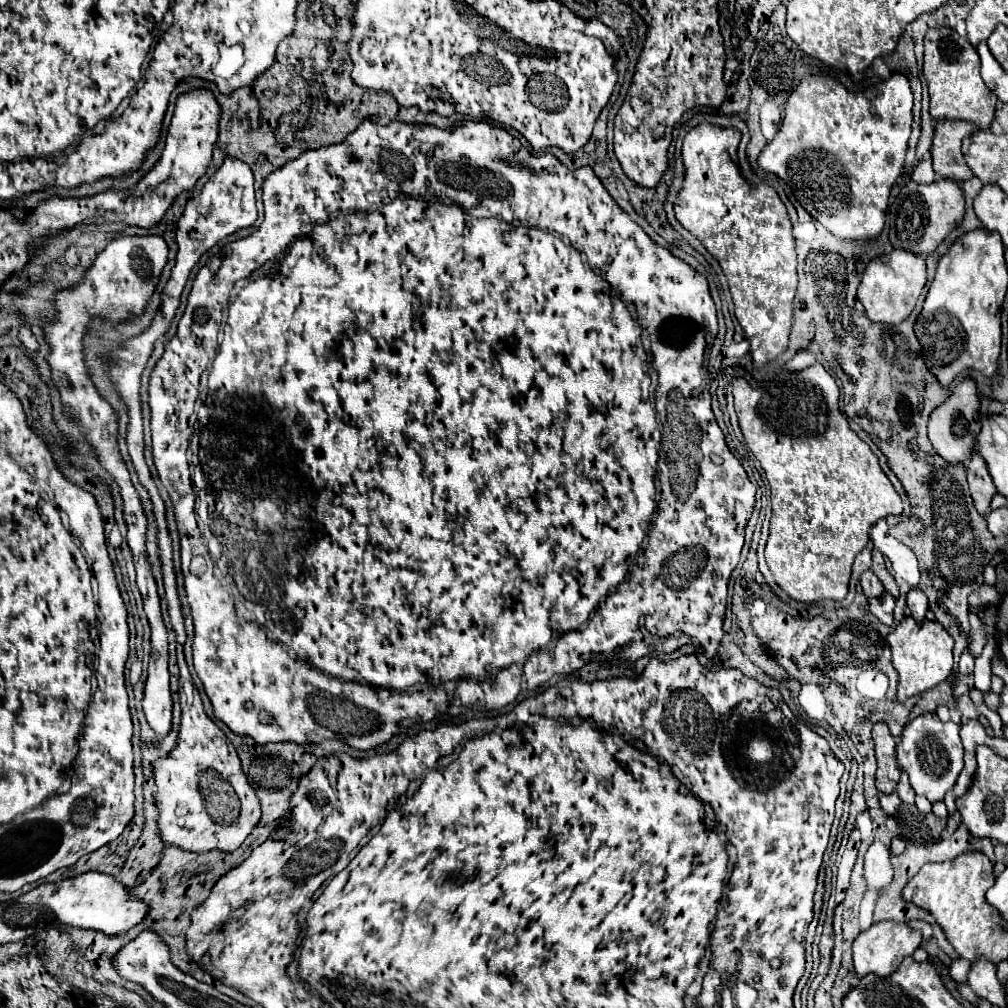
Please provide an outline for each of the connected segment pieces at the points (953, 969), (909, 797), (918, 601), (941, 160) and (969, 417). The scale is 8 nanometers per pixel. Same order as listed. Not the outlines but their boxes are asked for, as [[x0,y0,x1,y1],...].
[[949,958,969,982],[897,772,915,804],[907,588,927,622],[931,120,973,182],[929,380,981,466]]

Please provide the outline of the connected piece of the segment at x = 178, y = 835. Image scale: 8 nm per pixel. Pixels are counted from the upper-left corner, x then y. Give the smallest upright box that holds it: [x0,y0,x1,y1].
[153,590,261,852]

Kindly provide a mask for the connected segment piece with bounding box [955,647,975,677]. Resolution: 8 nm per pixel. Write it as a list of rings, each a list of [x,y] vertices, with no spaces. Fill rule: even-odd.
[[[969,647],[965,648],[959,661],[958,672],[955,674],[955,676],[957,677],[958,675],[973,675],[974,663],[975,659],[973,658],[973,656],[971,656],[971,651],[969,650]]]

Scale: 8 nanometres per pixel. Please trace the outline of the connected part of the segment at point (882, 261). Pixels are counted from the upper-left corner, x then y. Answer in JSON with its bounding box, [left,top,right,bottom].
[857,250,925,324]

